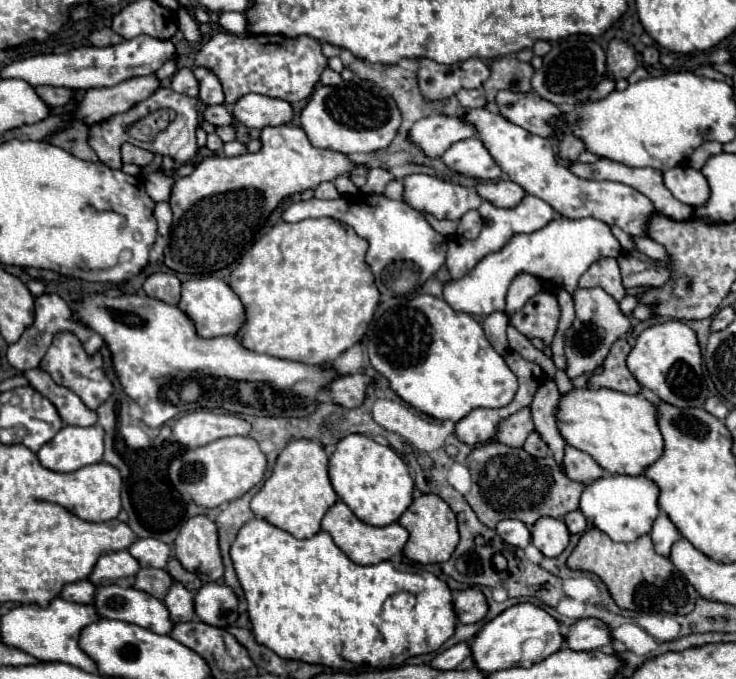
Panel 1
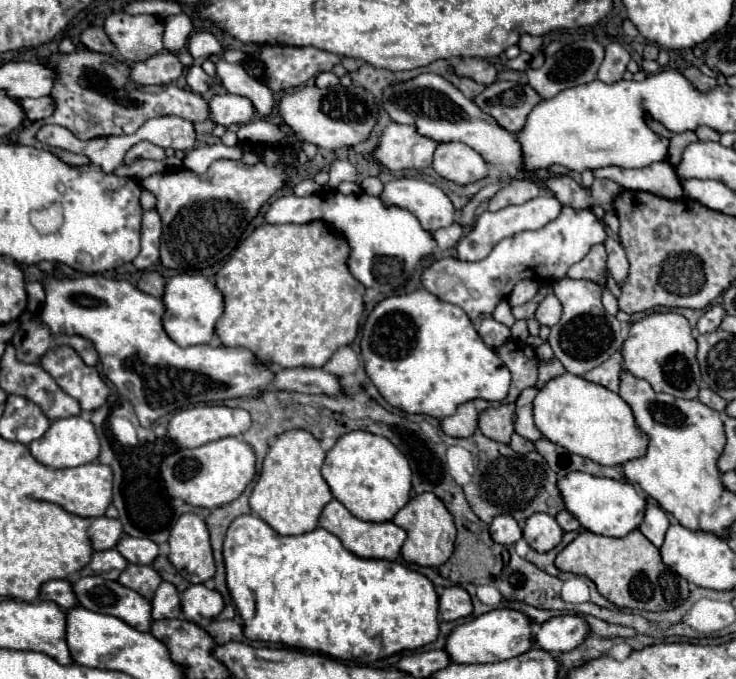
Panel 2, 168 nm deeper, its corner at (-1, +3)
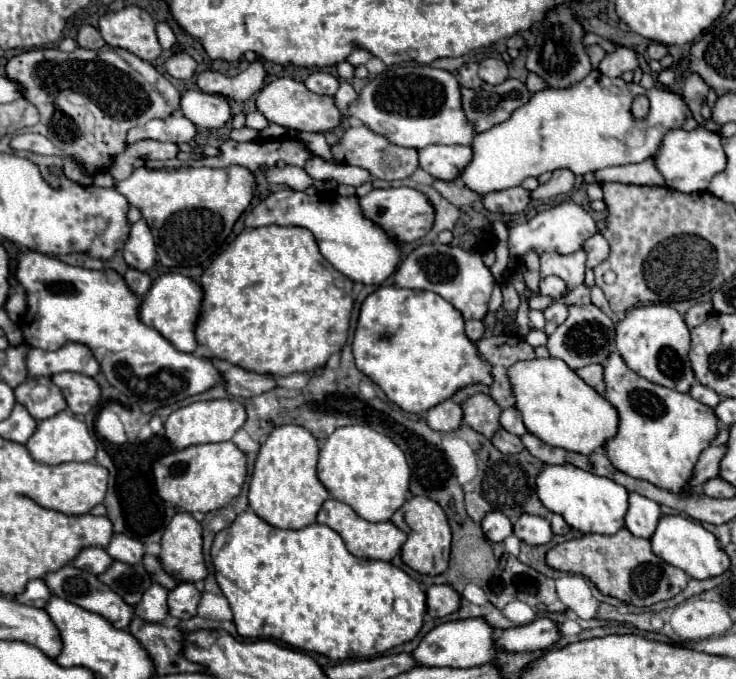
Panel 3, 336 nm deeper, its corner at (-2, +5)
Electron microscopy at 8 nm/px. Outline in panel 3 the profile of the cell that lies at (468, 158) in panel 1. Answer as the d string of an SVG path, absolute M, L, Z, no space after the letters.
M428 145L420 155L420 167L432 177L454 181L472 161L472 147L466 145Z

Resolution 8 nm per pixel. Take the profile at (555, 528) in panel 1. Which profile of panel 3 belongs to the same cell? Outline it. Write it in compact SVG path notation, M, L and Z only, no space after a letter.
M522 515L516 523L514 523L514 535L528 543L528 545L544 545L552 539L552 527L550 521L546 521L544 517L538 515Z

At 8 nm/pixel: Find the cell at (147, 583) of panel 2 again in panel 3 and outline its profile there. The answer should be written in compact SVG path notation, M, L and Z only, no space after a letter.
M116 561L104 575L98 575L98 579L112 587L112 591L116 591L130 605L138 605L144 591L152 585L150 573L144 565L128 565L120 561Z

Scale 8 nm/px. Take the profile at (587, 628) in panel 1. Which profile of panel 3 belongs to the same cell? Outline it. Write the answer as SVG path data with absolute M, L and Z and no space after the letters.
M542 617L528 625L506 629L498 639L496 645L504 651L546 651L554 647L560 639L558 623Z

